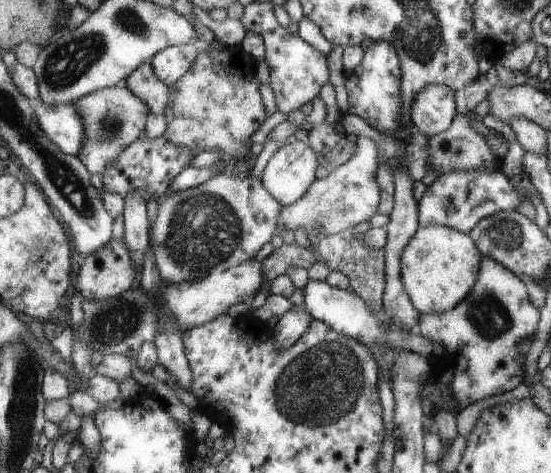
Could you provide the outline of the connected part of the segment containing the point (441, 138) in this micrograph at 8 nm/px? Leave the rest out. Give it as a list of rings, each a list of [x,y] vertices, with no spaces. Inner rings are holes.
[[[483,100],[466,113],[456,113],[447,129],[428,138],[428,145],[430,145],[428,147],[428,151],[430,151],[428,153],[428,157],[430,157],[428,167],[430,167],[430,170],[435,169],[439,174],[448,173],[448,171],[454,171],[454,169],[480,169],[480,171],[488,169],[488,171],[492,171],[494,163],[499,164],[493,157],[493,153],[486,144],[484,137],[470,127],[471,122],[482,121],[488,115],[488,111],[490,111],[490,107]],[[470,113],[473,114],[473,117]]]

